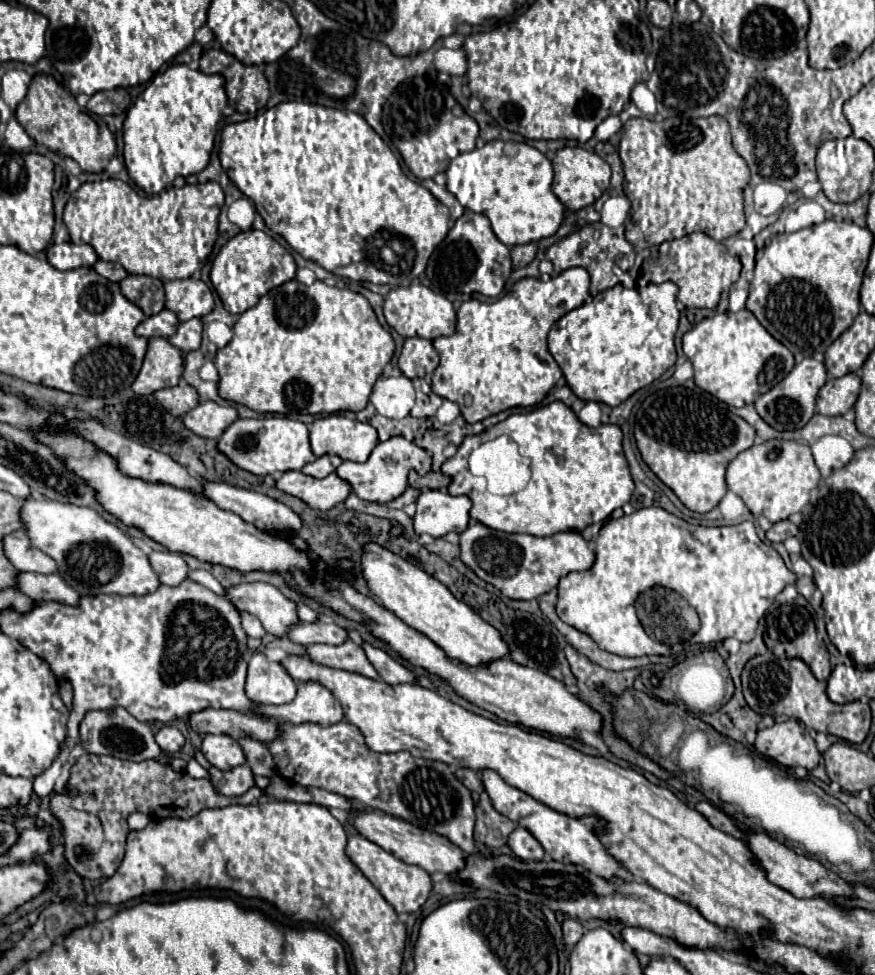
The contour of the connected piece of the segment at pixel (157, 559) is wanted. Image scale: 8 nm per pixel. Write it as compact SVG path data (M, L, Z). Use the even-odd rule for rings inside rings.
M152 552L150 564L158 574L160 582L166 586L178 586L188 578L188 564L176 552Z

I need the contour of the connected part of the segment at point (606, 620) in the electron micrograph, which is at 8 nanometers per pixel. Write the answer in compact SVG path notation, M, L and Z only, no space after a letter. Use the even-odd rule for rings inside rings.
M656 506L636 510L634 514L622 516L618 520L608 520L594 542L594 552L596 562L590 570L572 572L560 580L556 612L562 622L588 634L602 650L630 658L667 656L673 650L678 652L690 644L710 644L726 638L750 642L760 618L765 616L774 598L784 590L784 586L796 582L796 574L786 568L782 556L772 546L758 538L752 522L706 528L688 524Z

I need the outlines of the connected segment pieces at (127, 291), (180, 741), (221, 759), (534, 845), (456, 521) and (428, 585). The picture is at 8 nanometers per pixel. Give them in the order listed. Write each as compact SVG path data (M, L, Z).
M128 276L120 282L122 294L136 302L146 316L158 314L164 308L164 286L162 280L152 276Z
M162 726L158 732L156 732L156 742L158 746L164 750L164 754L172 756L176 752L182 750L184 746L184 736L178 728L172 728L172 726Z
M206 734L200 750L208 758L208 762L220 770L232 770L246 760L240 744L226 734Z
M516 828L508 838L508 846L520 860L542 860L544 858L542 844L526 828Z
M422 490L416 500L414 530L440 538L448 532L464 532L472 502L468 496L452 496L446 490Z
M368 542L364 544L360 566L370 592L380 600L380 604L392 610L408 626L426 634L450 658L456 658L468 666L478 666L480 662L492 662L492 658L508 656L508 648L494 626L488 626L488 622L484 622L478 614L472 614L472 610L468 610L464 602L456 600L444 584L398 554Z

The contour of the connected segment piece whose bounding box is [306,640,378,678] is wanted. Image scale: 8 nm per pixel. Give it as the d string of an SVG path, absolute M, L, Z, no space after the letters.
M348 640L340 646L310 644L306 648L306 654L316 664L322 664L328 668L338 668L338 670L348 670L348 672L358 672L368 678L378 678L378 672L368 662L364 650L358 644L354 644L352 640Z

